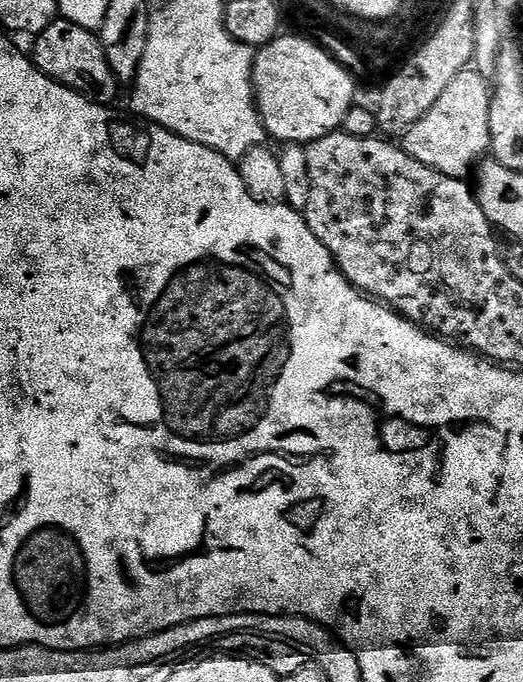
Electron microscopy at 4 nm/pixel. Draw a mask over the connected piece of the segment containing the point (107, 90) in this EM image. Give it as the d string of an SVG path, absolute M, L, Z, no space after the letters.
M57 18L35 37L33 44L36 45L30 51L31 59L50 79L73 88L75 92L95 100L101 106L113 103L111 100L116 96L118 81L114 70L110 70L108 55L104 52L104 45L100 43L97 33L69 20Z

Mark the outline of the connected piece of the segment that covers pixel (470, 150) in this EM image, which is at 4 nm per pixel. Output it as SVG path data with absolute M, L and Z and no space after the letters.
M477 70L459 72L454 78L454 82L450 82L450 86L446 86L442 98L438 98L438 102L434 102L434 106L430 106L430 110L426 110L423 118L414 122L414 126L410 126L410 130L404 133L402 137L404 151L409 152L418 162L422 162L442 174L457 178L467 177L467 172L471 173L477 167L478 162L483 161L489 155L492 147L490 108L494 92L491 87L488 89L488 84L490 84L489 77L482 75Z

